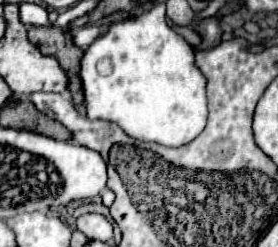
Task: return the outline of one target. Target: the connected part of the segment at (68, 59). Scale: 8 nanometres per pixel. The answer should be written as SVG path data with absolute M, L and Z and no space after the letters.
M34 26L28 30L28 40L44 54L44 56L54 56L58 58L62 70L68 76L68 92L72 94L72 102L76 106L84 104L84 94L82 94L82 84L78 76L78 62L82 50L78 50L70 42L70 32L54 28L54 26Z

